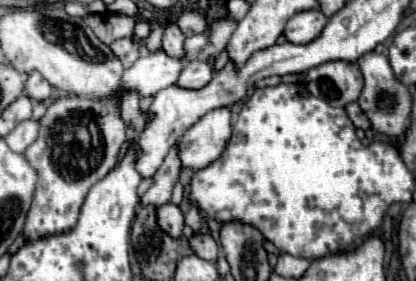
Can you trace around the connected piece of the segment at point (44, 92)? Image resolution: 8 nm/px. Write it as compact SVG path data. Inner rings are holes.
M27 73L27 85L25 85L25 91L31 99L35 101L45 101L51 97L51 85L39 75L39 73Z

